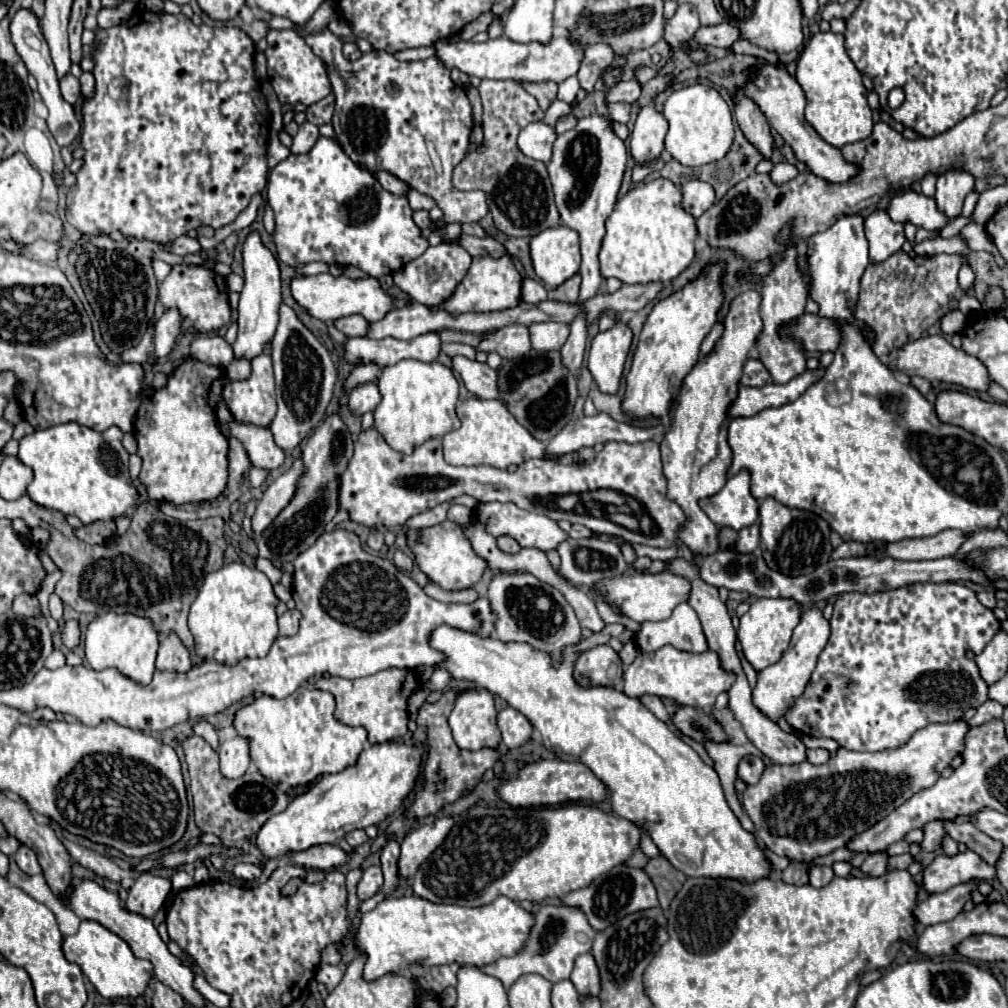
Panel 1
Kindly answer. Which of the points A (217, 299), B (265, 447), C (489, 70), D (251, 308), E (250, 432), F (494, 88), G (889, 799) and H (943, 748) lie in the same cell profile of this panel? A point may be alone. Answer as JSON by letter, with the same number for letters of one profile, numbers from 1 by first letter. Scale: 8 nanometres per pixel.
{"A":1,"B":2,"C":3,"D":4,"E":2,"F":5,"G":6,"H":6}

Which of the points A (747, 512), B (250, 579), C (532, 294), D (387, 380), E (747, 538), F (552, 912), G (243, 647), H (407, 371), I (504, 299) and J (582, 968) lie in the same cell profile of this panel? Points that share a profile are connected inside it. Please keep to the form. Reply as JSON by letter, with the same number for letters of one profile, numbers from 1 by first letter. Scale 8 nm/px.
{"A":1,"B":2,"C":3,"D":4,"E":5,"F":6,"G":2,"H":4,"I":7,"J":8}

